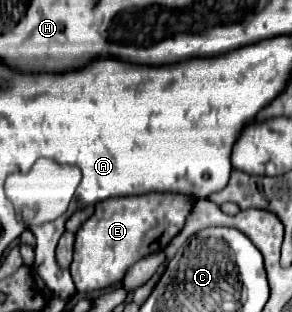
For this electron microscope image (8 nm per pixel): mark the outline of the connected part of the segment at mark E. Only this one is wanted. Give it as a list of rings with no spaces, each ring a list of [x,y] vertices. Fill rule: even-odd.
[[[143,195],[143,197],[125,197],[125,199],[105,199],[105,203],[97,203],[93,217],[89,217],[75,235],[71,277],[75,281],[77,291],[95,291],[109,287],[121,281],[125,271],[143,255],[165,249],[167,243],[183,229],[185,215],[189,215],[191,207],[193,203],[189,203],[189,199],[181,199],[181,195]]]

